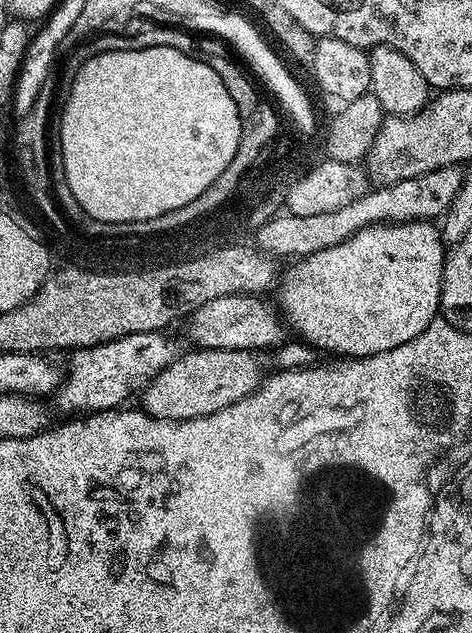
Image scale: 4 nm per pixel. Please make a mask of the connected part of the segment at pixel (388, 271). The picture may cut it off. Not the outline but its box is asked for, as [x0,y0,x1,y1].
[276,220,447,358]

